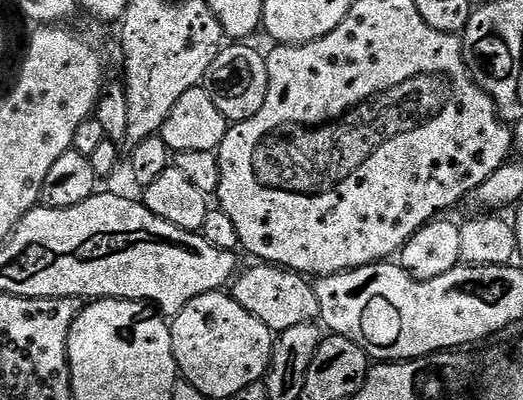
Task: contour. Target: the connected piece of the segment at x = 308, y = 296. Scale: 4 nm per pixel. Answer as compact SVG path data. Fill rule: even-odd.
M253 266L257 267L249 267L246 271L244 268L231 283L233 300L243 305L243 309L247 309L251 317L263 321L263 325L267 325L274 333L320 320L319 297L315 297L315 286L306 276L299 275L296 271L287 271L283 267Z

